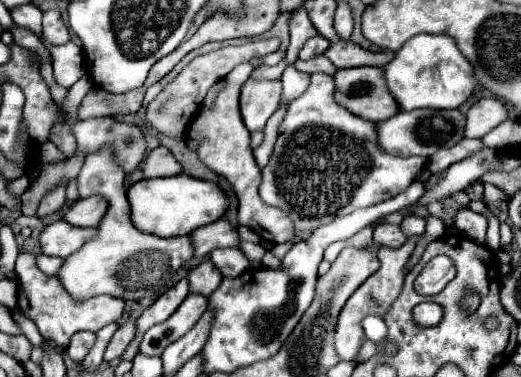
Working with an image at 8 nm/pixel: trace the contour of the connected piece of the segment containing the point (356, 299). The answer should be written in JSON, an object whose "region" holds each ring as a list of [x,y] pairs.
{"region":[[[413,237],[405,245],[401,245],[397,249],[381,247],[379,249],[379,261],[381,261],[379,271],[373,273],[373,277],[369,277],[369,281],[365,281],[365,285],[361,285],[353,293],[353,297],[349,297],[349,301],[345,303],[345,309],[341,311],[341,317],[337,321],[337,333],[335,333],[335,349],[337,349],[337,355],[341,357],[341,361],[355,361],[355,357],[357,357],[363,341],[365,341],[365,333],[363,333],[363,327],[361,327],[363,317],[367,317],[367,315],[383,317],[385,311],[389,311],[389,307],[393,305],[393,301],[399,297],[399,293],[403,289],[405,275],[407,275],[405,267],[407,267],[407,263],[411,259],[415,243],[417,243],[417,239]]]}

